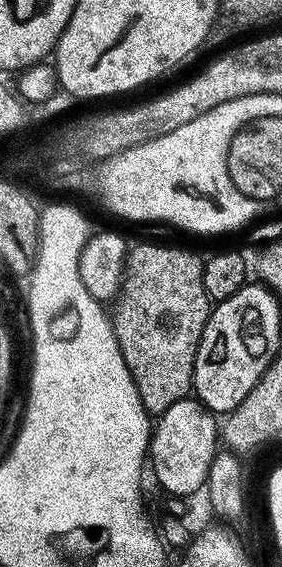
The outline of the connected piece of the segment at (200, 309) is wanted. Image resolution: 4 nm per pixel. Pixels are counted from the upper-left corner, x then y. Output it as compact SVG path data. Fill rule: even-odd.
M141 243L138 247L130 246L125 256L125 272L121 278L121 290L111 307L111 322L113 332L119 345L119 353L123 353L123 361L135 381L135 389L139 393L139 401L143 401L150 416L160 417L164 411L171 409L175 401L186 398L193 391L193 366L195 365L196 350L199 349L200 338L203 337L204 326L207 325L211 310L211 300L207 289L203 285L203 269L205 268L202 256L193 251L184 251L181 247L164 247L161 243Z

